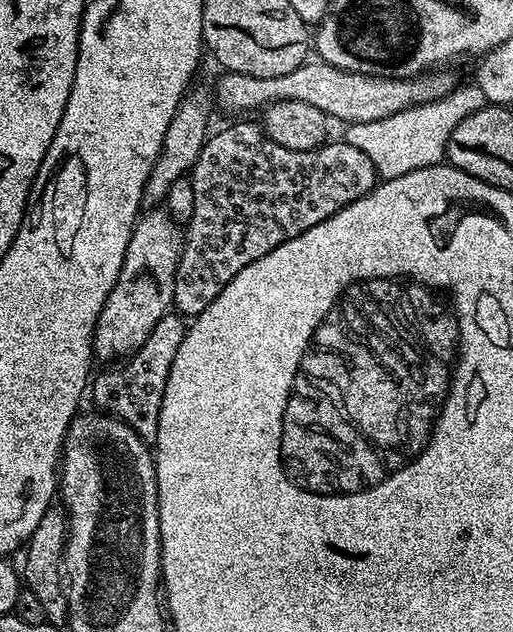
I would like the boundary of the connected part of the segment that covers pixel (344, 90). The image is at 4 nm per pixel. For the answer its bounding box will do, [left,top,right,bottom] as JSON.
[216,59,456,123]

